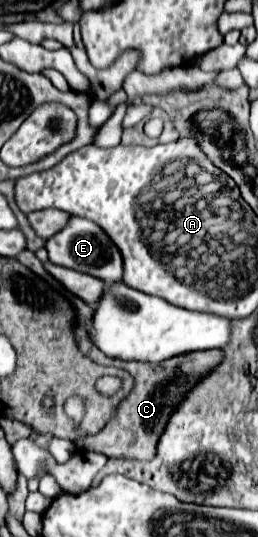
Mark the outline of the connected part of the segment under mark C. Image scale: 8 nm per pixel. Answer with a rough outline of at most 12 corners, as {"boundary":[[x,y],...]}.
{"boundary":[[79,328],[97,364],[131,372],[115,420],[81,450],[153,460],[173,408],[221,364],[221,350],[159,364],[105,356]]}

